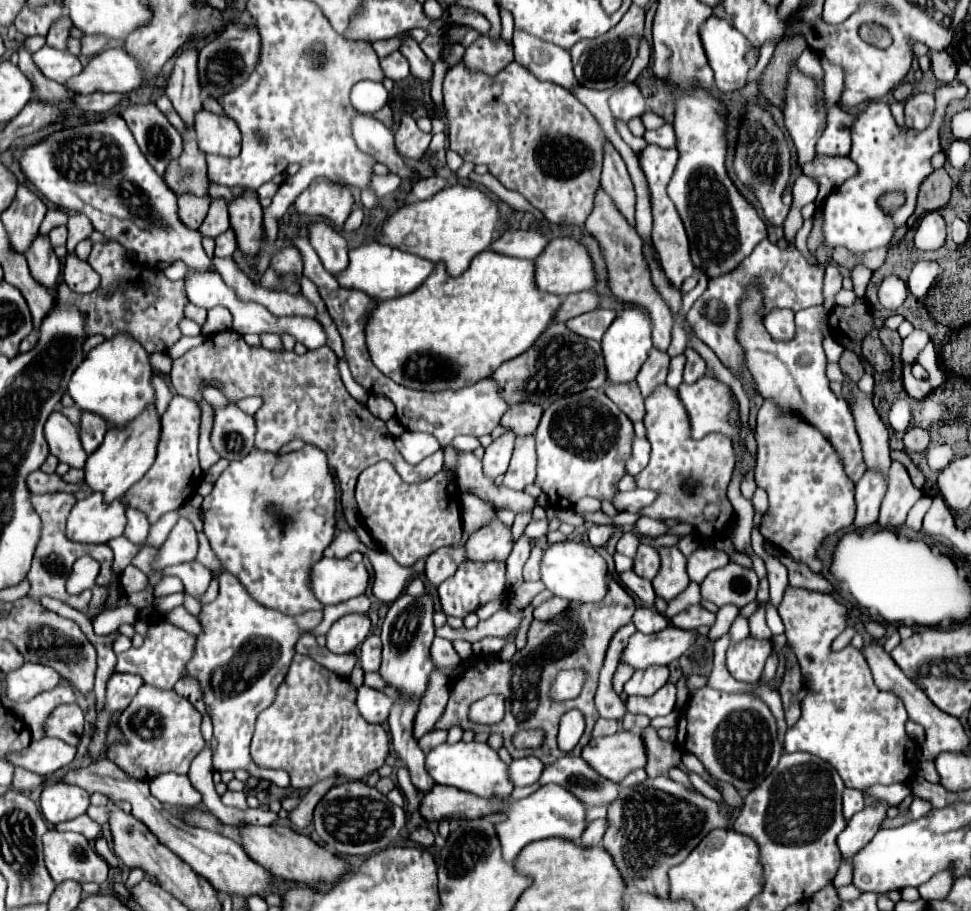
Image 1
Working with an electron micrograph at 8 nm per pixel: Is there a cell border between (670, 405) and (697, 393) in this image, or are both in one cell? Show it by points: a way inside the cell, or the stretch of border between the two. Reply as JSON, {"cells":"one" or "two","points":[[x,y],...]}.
{"cells":"two","points":[[678,390],[679,399],[683,407],[685,407],[689,418],[690,436],[694,440],[701,440],[703,437],[714,432],[732,438]]}

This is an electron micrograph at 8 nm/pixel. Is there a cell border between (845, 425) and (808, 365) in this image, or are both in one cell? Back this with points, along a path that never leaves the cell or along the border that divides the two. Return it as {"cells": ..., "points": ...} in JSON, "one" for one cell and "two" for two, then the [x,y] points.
{"cells":"one","points":[[837,406]]}

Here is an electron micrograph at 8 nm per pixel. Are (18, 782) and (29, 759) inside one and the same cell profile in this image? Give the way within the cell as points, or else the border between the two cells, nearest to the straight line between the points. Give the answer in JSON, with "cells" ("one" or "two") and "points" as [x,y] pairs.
{"cells":"two","points":[[14,768],[23,768],[27,771],[32,771],[33,773],[36,773],[40,776],[44,776],[46,778]]}

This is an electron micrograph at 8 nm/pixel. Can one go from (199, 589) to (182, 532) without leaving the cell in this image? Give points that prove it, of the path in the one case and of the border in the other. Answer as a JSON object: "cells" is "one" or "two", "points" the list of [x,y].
{"cells":"two","points":[[163,571],[166,568],[172,567],[173,565],[180,565],[181,563],[186,563],[197,559]]}

